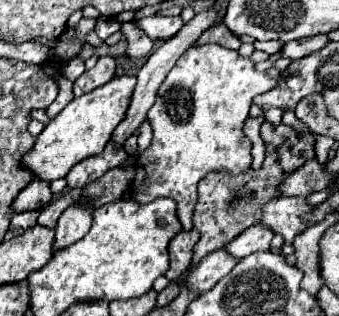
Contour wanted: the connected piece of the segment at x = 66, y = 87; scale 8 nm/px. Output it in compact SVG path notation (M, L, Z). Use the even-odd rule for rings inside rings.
M58 76L56 80L58 80L58 84L60 84L60 92L58 92L56 100L46 108L46 114L48 114L50 118L54 118L54 116L74 98L74 94L72 94L72 82L70 82L68 78L64 78L64 76Z

